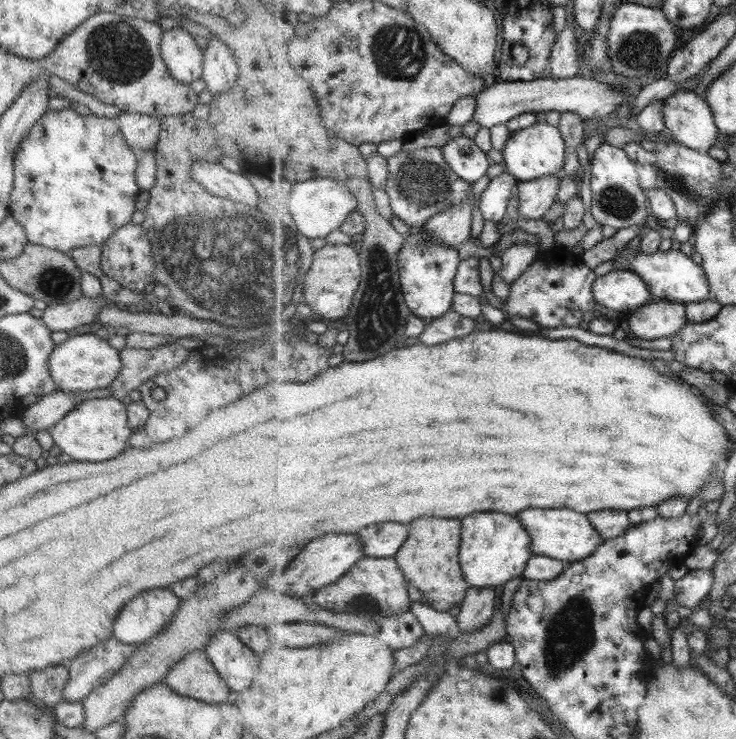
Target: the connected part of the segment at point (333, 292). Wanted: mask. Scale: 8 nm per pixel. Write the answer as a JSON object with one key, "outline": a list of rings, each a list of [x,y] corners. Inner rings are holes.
{"outline":[[[326,243],[315,252],[315,264],[305,276],[305,296],[307,296],[305,303],[313,308],[311,312],[319,317],[329,320],[346,317],[353,306],[357,289],[361,286],[363,278],[360,252],[349,244]]]}

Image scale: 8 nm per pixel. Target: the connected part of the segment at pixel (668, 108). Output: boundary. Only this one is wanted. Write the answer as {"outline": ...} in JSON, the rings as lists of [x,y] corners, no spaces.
{"outline":[[[677,90],[663,100],[666,130],[685,146],[705,152],[715,146],[720,130],[705,97],[695,90]]]}

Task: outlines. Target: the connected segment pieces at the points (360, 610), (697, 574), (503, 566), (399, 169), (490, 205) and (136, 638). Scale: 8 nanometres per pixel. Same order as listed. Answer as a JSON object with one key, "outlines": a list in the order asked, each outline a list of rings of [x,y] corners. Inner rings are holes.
{"outlines":[[[[365,555],[355,567],[343,575],[335,584],[329,584],[317,590],[315,601],[327,610],[351,612],[361,616],[386,615],[397,616],[411,611],[412,598],[409,596],[409,584],[404,569],[395,557],[373,558]]],[[[691,569],[681,580],[675,581],[674,598],[682,612],[696,608],[713,590],[714,574],[710,569]]],[[[475,512],[461,520],[462,547],[460,564],[465,580],[475,588],[497,588],[509,580],[523,577],[528,562],[535,553],[533,540],[523,522],[509,514],[499,512]]],[[[443,147],[420,148],[411,152],[402,150],[387,159],[387,163],[390,170],[385,190],[392,212],[412,230],[421,229],[434,214],[445,212],[461,203],[472,191],[471,183],[463,181],[452,170],[444,156]]],[[[505,172],[493,179],[480,194],[480,212],[485,221],[493,220],[498,223],[503,220],[509,208],[513,186],[518,186],[519,180],[509,172]]],[[[167,588],[139,592],[137,598],[129,600],[129,604],[119,610],[113,622],[112,637],[127,645],[149,641],[167,627],[179,609],[179,601],[180,598]]]]}

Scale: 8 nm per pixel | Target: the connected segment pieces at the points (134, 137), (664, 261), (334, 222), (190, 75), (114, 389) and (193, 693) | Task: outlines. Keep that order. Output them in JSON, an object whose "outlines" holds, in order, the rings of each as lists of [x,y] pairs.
{"outlines":[[[[119,112],[115,117],[121,137],[125,139],[131,150],[135,147],[141,151],[149,151],[158,141],[160,119],[139,113]]],[[[625,245],[621,251],[617,251],[612,262],[617,270],[629,270],[641,276],[651,289],[654,302],[667,301],[686,305],[707,301],[714,296],[703,265],[693,260],[692,256],[687,256],[676,245],[668,251],[654,253],[635,251],[631,246]]],[[[320,177],[317,180],[295,183],[285,209],[292,214],[299,231],[313,239],[327,238],[333,230],[340,230],[345,220],[357,211],[359,206],[360,201],[347,184]]],[[[186,28],[162,32],[160,57],[169,74],[179,82],[189,84],[202,75],[203,51],[196,46]]],[[[178,344],[161,345],[150,349],[122,348],[119,351],[120,371],[108,387],[111,397],[119,401],[125,396],[129,397],[129,393],[138,390],[145,380],[183,364],[183,358],[187,354],[189,351]]],[[[195,650],[179,659],[162,682],[179,696],[204,703],[225,703],[230,692],[203,650]]]]}

